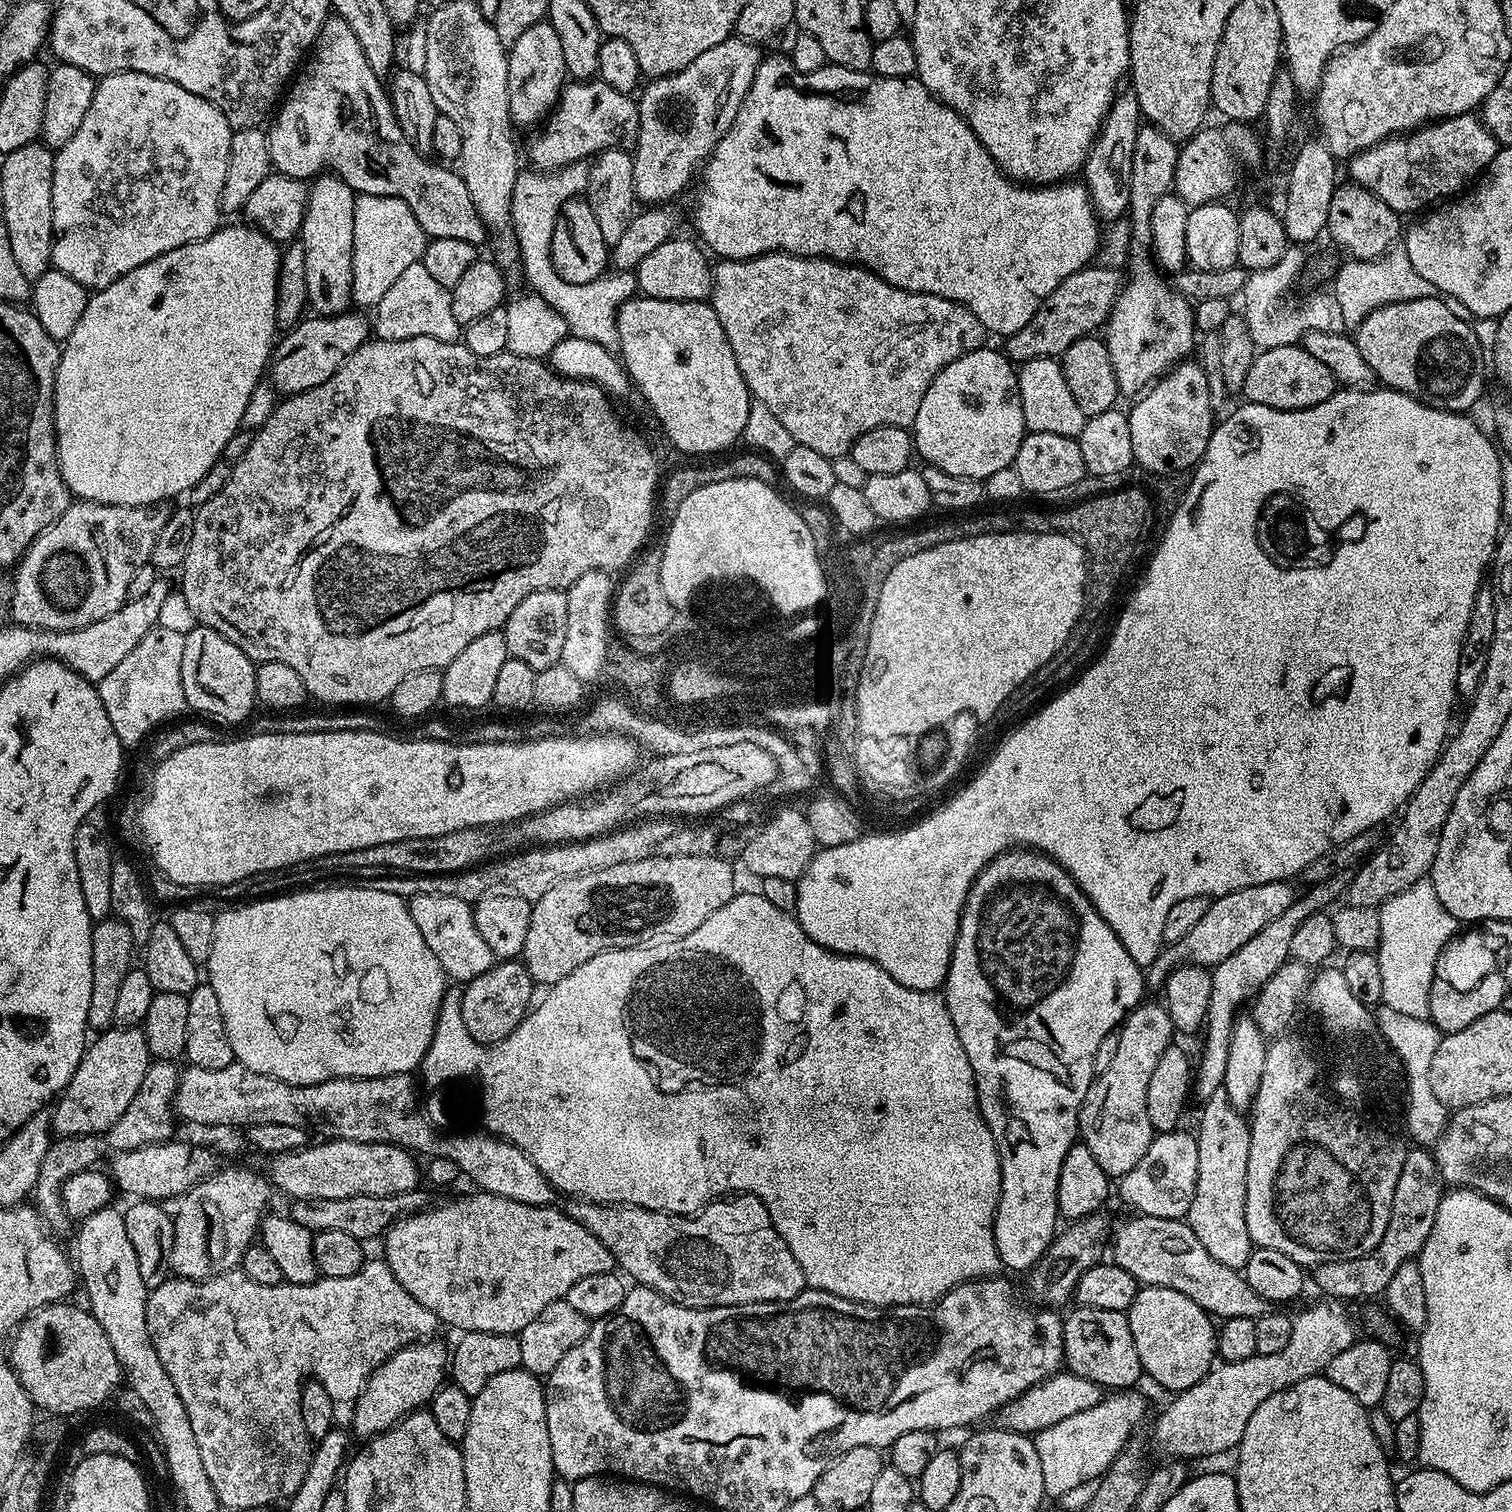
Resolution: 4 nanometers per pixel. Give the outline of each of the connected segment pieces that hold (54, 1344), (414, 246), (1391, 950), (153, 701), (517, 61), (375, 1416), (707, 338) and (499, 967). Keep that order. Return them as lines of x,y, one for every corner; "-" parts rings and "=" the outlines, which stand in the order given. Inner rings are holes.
72,1303
45,1304
22,1321
10,1340
12,1368
18,1374
26,1394
37,1409
45,1408
48,1411
45,1413
56,1418
69,1418
75,1412
88,1412
106,1403
122,1384
120,1363
110,1347
110,1338
106,1338
106,1330
98,1326
87,1307
79,1308
=
357,195
352,255
353,301
364,308
375,307
403,270
423,257
427,241
428,237
418,225
413,211
401,199
396,196
=
1431,879
1414,882
1410,890
1402,890
1379,909
1382,922
1380,946
1376,952
1382,966
1382,1003
1413,1018
1429,1019
1430,986
1436,977
1436,963
1446,945
1458,932
1458,921
1438,902
=
158,624
147,632
130,654
122,658
122,662
106,674
106,678
98,682
99,696
123,747
136,745
149,731
150,734
159,727
162,720
171,721
187,709
181,682
184,645
184,636
=
547,22
530,26
530,30
525,30
518,42
510,45
507,53
510,114
513,125
520,127
521,124
522,127
528,128
531,124
539,125
547,121
566,83
562,42
558,42
554,26
=
428,1338
423,1342
407,1344
369,1374
368,1381
354,1401
351,1431
363,1438
377,1436
412,1412
423,1409
446,1383
446,1369
450,1352
439,1344
439,1339
=
641,295
626,301
620,307
617,316
617,330
621,335
621,350
624,371
628,373
631,383
648,399
648,404
652,407
652,412
656,415
656,420
660,423
660,428
664,431
664,436
680,452
685,452
688,456
708,456
711,452
727,453
735,440
739,441
746,428
746,420
750,415
750,408
753,402
752,393
746,386
746,378
742,378
742,370
738,370
738,358
734,358
734,350
730,350
730,342
726,338
726,330
722,330
722,323
718,322
718,314
712,309
711,303
703,300
659,300
=
517,959
499,961
485,974
467,981
460,999
462,1020
470,1036
479,1044
499,1044
512,1033
527,1015
531,1007
532,992
536,990
532,976
523,961

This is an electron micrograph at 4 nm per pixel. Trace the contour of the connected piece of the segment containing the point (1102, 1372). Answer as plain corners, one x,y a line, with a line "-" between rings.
1076,1306
1064,1321
1064,1364
1067,1371
1089,1379
1104,1390
1128,1390
1142,1380
1142,1369
1138,1358
1138,1346
1134,1346
1134,1334
1130,1334
1130,1322
1127,1315
1114,1310
1102,1310

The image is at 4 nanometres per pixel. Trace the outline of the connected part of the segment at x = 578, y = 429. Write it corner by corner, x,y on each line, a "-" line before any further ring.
372,338
372,339
369,339
369,341
368,341
368,343
366,343
366,344
363,344
363,345
362,345
362,347
360,347
360,348
359,348
359,349
358,349
358,350
354,350
354,354
350,354
350,358
346,358
346,362
342,362
342,366
338,366
338,370
334,370
334,374
333,374
333,375
332,375
332,376
331,376
331,378
330,378
330,379
329,379
329,380
327,380
327,381
326,381
326,382
322,382
322,386
314,386
314,387
313,387
313,388
311,388
311,389
310,389
310,390
302,390
302,391
301,391
301,392
299,392
299,393
298,393
298,394
294,394
294,395
293,395
293,396
284,396
284,397
283,397
283,399
281,399
281,400
280,400
280,401
279,401
279,403
277,403
277,404
276,404
276,406
275,406
275,408
274,408
274,410
273,410
273,412
272,412
272,413
270,413
270,415
269,415
269,417
268,417
268,419
267,419
267,420
266,420
266,422
265,422
265,424
264,424
264,425
262,425
262,426
261,426
261,427
260,427
260,428
257,428
257,429
255,429
255,432
254,432
254,435
253,435
253,437
252,437
252,441
251,441
251,442
250,442
250,446
249,446
249,447
248,447
248,449
247,449
247,450
246,450
246,454
242,454
242,458
241,458
241,459
240,459
240,461
239,461
239,462
237,462
237,463
236,463
236,465
234,465
234,467
232,467
232,472
231,472
231,473
230,473
230,475
228,475
228,480
227,480
227,481
226,481
226,482
225,482
225,484
224,484
224,485
223,485
223,486
222,486
222,490
218,490
218,494
214,494
214,498
210,498
210,499
209,499
209,500
208,500
208,501
206,501
206,502
205,502
205,503
204,503
204,504
202,504
202,505
199,505
199,507
197,507
197,508
196,508
196,509
195,509
195,514
196,514
196,517
195,517
195,518
194,518
194,534
193,534
193,535
192,535
192,536
191,536
191,538
190,538
190,546
189,546
189,547
188,547
188,549
186,549
186,558
185,558
185,559
184,559
184,562
183,562
183,564
181,564
181,565
180,565
180,567
179,567
179,569
178,569
178,575
180,575
180,592
181,592
181,594
182,594
182,595
184,595
184,596
181,596
181,597
182,597
182,602
183,602
183,604
185,604
185,605
186,605
186,606
190,606
190,610
191,610
191,611
192,611
192,613
193,613
193,614
194,614
194,618
195,618
195,619
196,619
196,620
197,620
197,622
199,622
199,623
200,623
200,624
201,624
201,625
203,625
203,627
206,627
206,628
212,628
212,629
213,629
213,630
214,630
214,631
216,631
216,632
217,632
217,633
218,633
218,634
222,634
222,638
226,638
226,639
227,639
227,640
229,640
229,641
230,641
230,642
234,642
234,646
238,646
238,650
242,650
242,651
243,651
243,652
245,652
245,653
246,653
246,654
247,654
247,655
248,655
248,656
249,656
249,657
250,657
250,659
252,659
252,660
253,660
253,662
266,662
266,663
270,663
270,662
274,662
274,661
275,661
275,660
277,660
277,662
278,662
278,663
285,663
285,664
286,664
286,666
290,666
290,668
291,668
291,669
293,669
293,670
294,670
294,671
295,671
295,673
297,673
297,674
298,674
298,676
299,676
299,678
302,678
302,682
303,682
303,683
304,683
304,684
305,684
305,690
306,690
306,692
307,692
307,695
308,695
308,696
309,696
309,697
311,697
311,699
312,699
312,700
313,700
313,698
314,698
314,699
316,699
316,700
321,700
321,702
322,702
322,703
324,703
324,704
356,704
356,705
352,705
352,706
364,706
364,705
360,705
360,704
376,704
376,703
378,703
378,702
379,702
379,700
384,700
384,701
387,701
387,700
388,700
388,699
389,699
389,697
391,697
391,695
392,695
392,691
393,691
393,690
394,690
394,686
398,686
398,682
402,682
402,678
406,678
406,674
414,674
414,673
415,673
415,672
417,672
417,671
418,671
418,670
426,670
426,669
427,669
427,668
434,668
434,669
437,669
437,670
443,670
443,669
445,669
445,668
447,668
447,667
448,667
448,664
449,664
449,663
450,663
450,662
454,662
454,658
458,658
458,654
462,654
462,650
466,650
466,646
470,646
470,642
474,642
474,638
482,638
482,634
486,634
486,633
487,633
487,632
498,632
498,631
501,631
501,629
503,629
503,627
504,627
504,623
506,623
506,621
508,621
508,619
509,619
509,618
510,618
510,614
511,614
511,613
512,613
512,611
513,611
513,610
514,610
514,606
518,606
518,602
522,602
522,598
526,598
526,594
534,594
534,593
535,593
535,592
537,592
537,591
538,591
538,590
550,590
550,589
551,589
551,588
558,588
558,589
561,589
561,590
567,590
567,589
569,589
569,588
571,588
571,586
572,586
572,583
574,583
574,582
575,582
575,580
577,580
577,579
578,579
578,578
582,578
582,574
586,574
586,573
587,573
587,572
606,572
606,573
609,573
609,574
616,574
616,571
618,571
618,570
619,570
619,568
621,568
621,570
624,570
624,569
627,569
627,568
628,568
628,567
629,567
629,565
631,565
631,564
632,564
632,563
633,563
633,561
635,561
635,559
636,559
636,557
637,557
637,555
638,555
638,553
639,553
639,552
640,552
640,551
641,551
641,549
643,549
643,548
644,548
644,547
645,547
645,545
647,545
647,544
648,544
648,543
649,543
649,540
648,540
648,531
650,531
650,530
651,530
651,528
652,528
652,511
654,511
654,510
655,510
655,508
658,508
658,485
659,485
659,484
660,484
660,483
661,483
661,480
662,480
662,471
661,471
661,472
660,472
660,468
659,468
659,466
658,466
658,465
656,465
656,456
655,456
655,454
654,454
654,453
652,453
652,448
651,448
651,446
650,446
650,445
648,445
648,444
647,444
647,442
646,442
646,441
644,441
644,440
643,440
643,438
642,438
642,437
640,437
640,436
639,436
639,434
638,434
638,433
636,433
636,432
635,432
635,430
634,430
634,429
632,429
632,428
631,428
631,426
630,426
630,425
628,425
628,424
623,424
623,422
622,422
622,421
620,421
620,416
619,416
619,414
618,414
618,413
616,413
616,412
615,412
615,410
614,410
614,409
612,409
612,404
614,404
614,400
613,400
613,397
611,397
611,396
609,396
609,395
608,395
608,393
607,393
607,392
605,392
605,391
604,391
604,389
603,389
603,388
601,388
601,387
600,387
600,385
599,385
599,384
595,384
595,383
594,383
594,381
593,381
593,380
572,380
572,379
570,379
570,377
569,377
569,376
561,376
561,375
560,375
560,373
559,373
559,372
556,372
556,371
555,371
555,370
553,370
553,368
552,368
552,366
551,366
551,363
548,363
548,362
545,362
545,361
544,361
544,360
543,360
543,359
536,359
536,358
534,358
534,357
522,357
522,356
519,356
519,355
518,355
518,354
514,354
514,353
510,353
510,352
508,352
508,351
502,351
502,352
499,352
499,353
498,353
498,354
494,354
494,355
493,355
493,356
479,356
479,355
478,355
478,354
474,354
474,353
473,353
473,352
472,352
472,351
470,351
470,350
469,350
469,349
468,349
468,347
467,347
467,346
465,346
465,344
463,344
463,342
453,342
453,343
450,343
450,344
447,344
447,343
446,343
446,342
442,342
442,341
438,341
438,340
437,340
437,339
436,339
436,338
406,338
406,339
405,339
405,340
377,340
377,339
375,339
375,338

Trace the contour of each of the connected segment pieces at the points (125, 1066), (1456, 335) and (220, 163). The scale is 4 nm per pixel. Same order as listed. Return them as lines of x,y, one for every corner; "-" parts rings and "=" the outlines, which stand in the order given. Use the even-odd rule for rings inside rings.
113,1026
97,1036
100,1037
93,1044
91,1041
85,1047
80,1065
55,1101
52,1131
57,1137
107,1134
118,1118
126,1113
126,1106
133,1101
134,1094
146,1078
150,1057
146,1038
139,1027
=
1431,296
1418,298
1401,304
1387,304
1374,310
1361,324
1355,325
1354,339
1366,366
1374,370
1377,381
1383,387
1404,392
1438,410
1467,413
1480,400
1484,392
1484,368
1486,372
1486,352
1480,347
1474,330
1466,322
1461,322
1451,310
1446,310
1443,299
=
116,72
113,76
103,77
94,90
94,102
90,102
86,118
82,118
82,126
74,130
74,138
70,138
66,146
57,148
54,152
52,268
66,274
66,278
74,278
74,282
78,282
83,288
99,290
118,282
118,278
130,274
130,270
158,258
158,254
166,254
166,250
186,246
190,242
198,242
214,234
222,224
220,199
222,186
226,182
226,166
230,166
230,142
233,131
222,110
215,108
206,98
198,98
198,94
182,90
182,86
178,86
177,83
137,72

